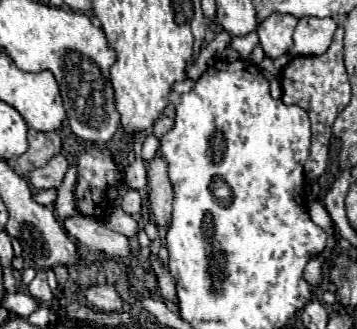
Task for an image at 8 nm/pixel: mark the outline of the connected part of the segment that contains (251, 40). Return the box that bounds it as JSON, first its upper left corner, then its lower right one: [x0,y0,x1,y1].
[229,31,258,59]

